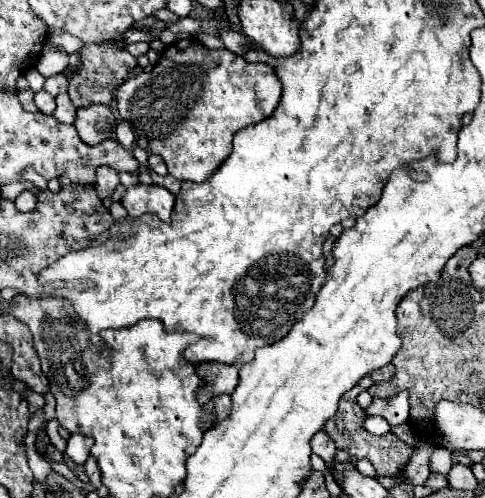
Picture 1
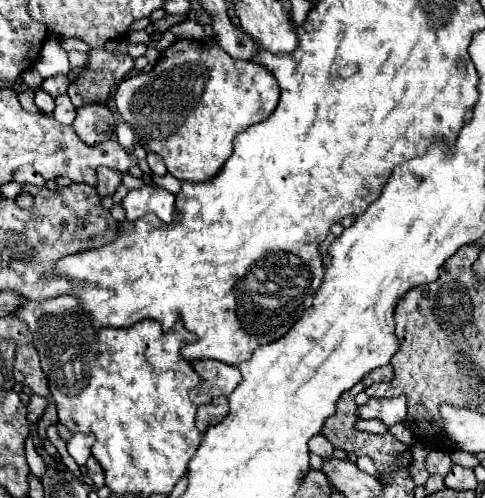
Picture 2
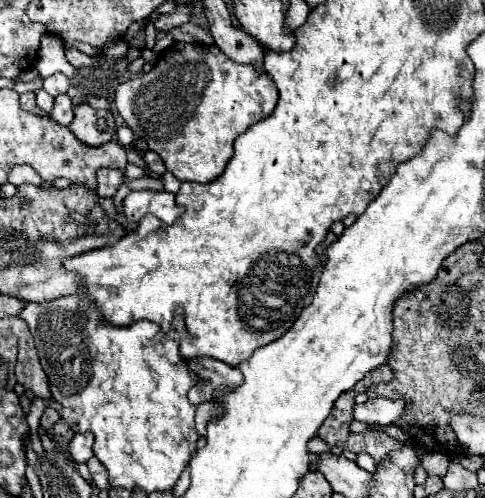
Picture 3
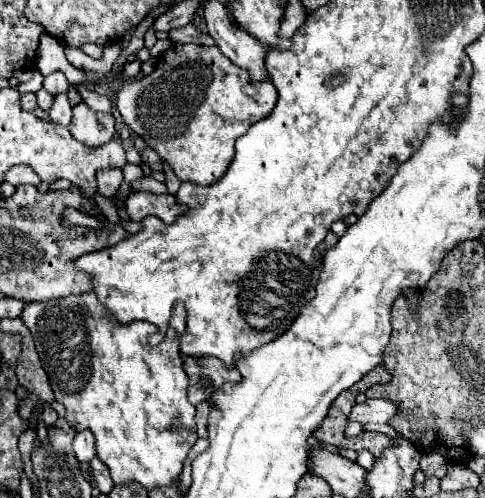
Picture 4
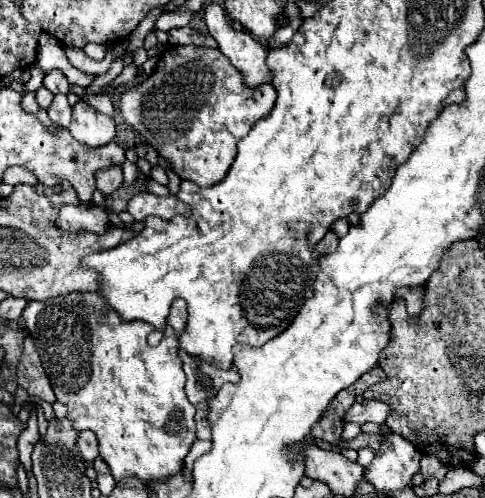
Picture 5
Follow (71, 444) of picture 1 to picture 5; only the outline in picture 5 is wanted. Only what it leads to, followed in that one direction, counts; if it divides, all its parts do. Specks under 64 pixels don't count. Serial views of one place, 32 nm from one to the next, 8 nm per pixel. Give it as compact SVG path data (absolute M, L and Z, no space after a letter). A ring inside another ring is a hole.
M84 430L80 432L78 436L78 448L84 456L86 462L92 462L98 458L98 440L96 440L96 434L90 432L90 430Z

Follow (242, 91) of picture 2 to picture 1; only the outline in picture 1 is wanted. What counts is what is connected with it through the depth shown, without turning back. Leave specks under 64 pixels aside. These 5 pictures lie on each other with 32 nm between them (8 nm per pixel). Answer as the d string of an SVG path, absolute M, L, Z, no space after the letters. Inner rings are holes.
M184 38L162 50L152 72L140 72L120 84L116 90L116 106L132 130L148 140L150 152L164 158L174 178L204 182L230 156L234 134L240 128L258 124L276 110L280 92L282 86L268 64L250 64L240 56L230 56L228 50L210 50L194 38Z

